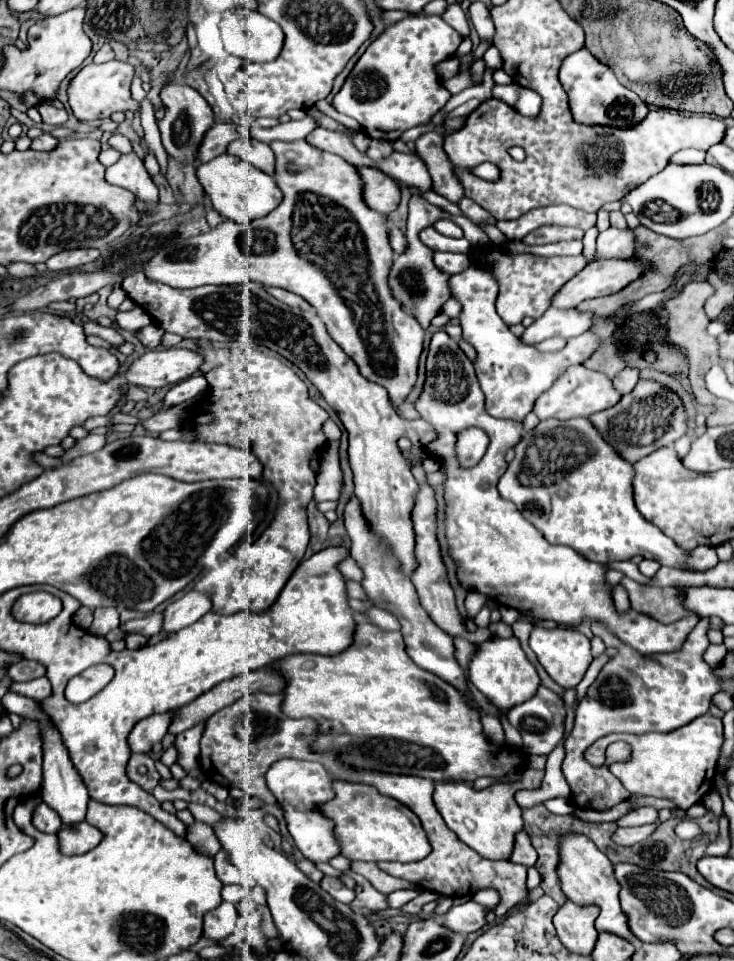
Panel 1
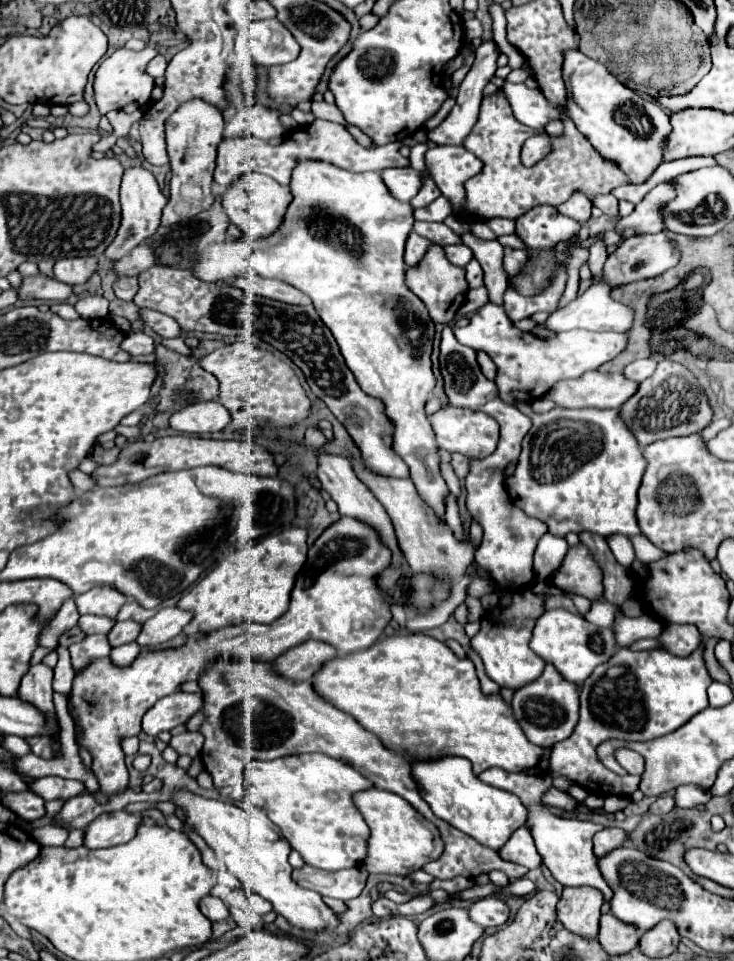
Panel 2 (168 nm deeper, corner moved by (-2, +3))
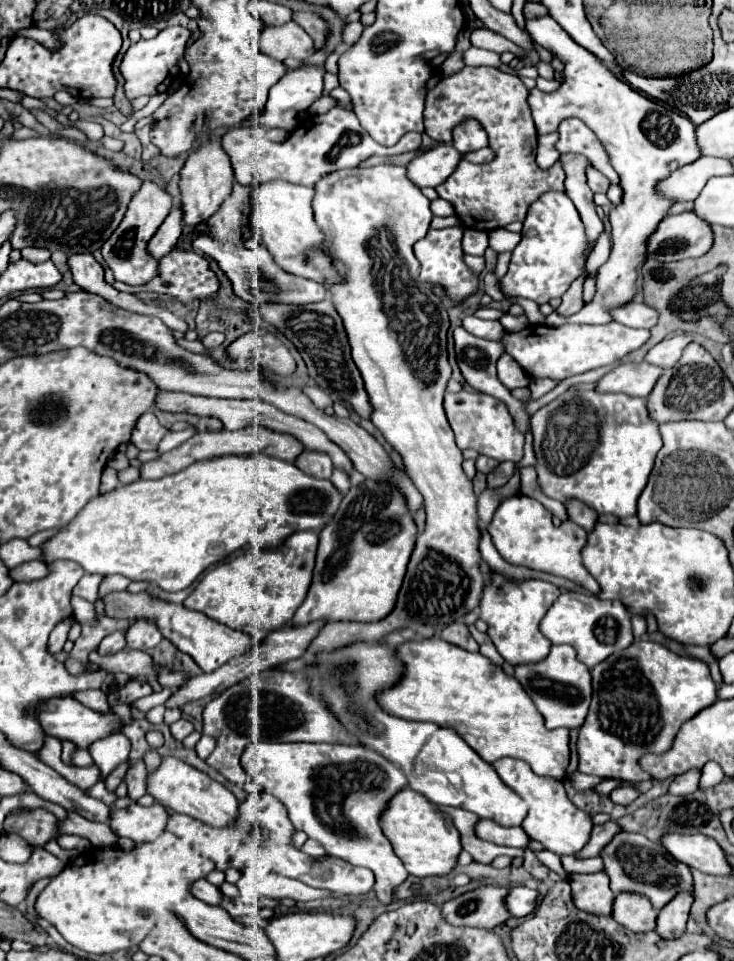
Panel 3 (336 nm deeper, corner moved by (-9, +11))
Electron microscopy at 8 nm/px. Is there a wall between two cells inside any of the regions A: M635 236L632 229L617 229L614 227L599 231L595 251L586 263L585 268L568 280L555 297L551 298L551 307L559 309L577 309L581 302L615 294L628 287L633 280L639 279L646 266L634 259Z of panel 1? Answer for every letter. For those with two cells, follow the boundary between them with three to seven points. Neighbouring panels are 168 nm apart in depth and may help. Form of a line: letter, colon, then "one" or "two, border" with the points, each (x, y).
A: two, border (633, 258), (611, 258), (590, 259)

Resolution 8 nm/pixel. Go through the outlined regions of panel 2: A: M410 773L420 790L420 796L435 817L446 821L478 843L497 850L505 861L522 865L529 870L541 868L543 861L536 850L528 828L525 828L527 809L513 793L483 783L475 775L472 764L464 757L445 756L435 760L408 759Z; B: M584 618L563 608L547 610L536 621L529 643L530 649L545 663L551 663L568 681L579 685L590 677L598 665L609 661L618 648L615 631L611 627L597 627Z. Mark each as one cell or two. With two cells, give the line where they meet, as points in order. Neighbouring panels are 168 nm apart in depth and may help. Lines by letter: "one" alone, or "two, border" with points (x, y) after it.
A: two, border (524, 826), (520, 826), (496, 849)
B: one

